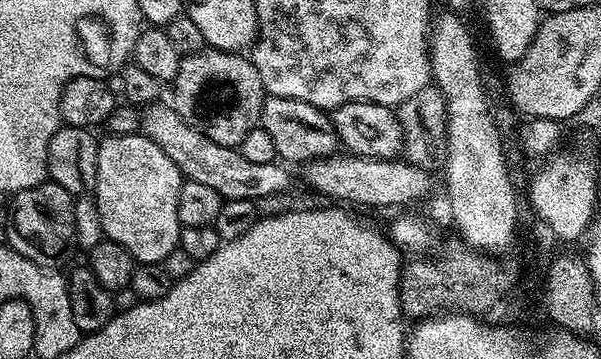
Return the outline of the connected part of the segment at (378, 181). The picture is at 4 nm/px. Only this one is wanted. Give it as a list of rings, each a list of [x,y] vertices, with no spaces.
[[[338,152],[329,154],[325,158],[316,158],[310,162],[304,163],[300,167],[301,174],[305,177],[305,182],[317,194],[339,198],[340,203],[345,201],[359,202],[367,206],[401,206],[397,208],[405,208],[408,202],[417,202],[429,190],[430,171],[421,170],[417,166],[404,160],[394,160],[392,158],[364,158],[363,156],[355,156],[348,152]]]

